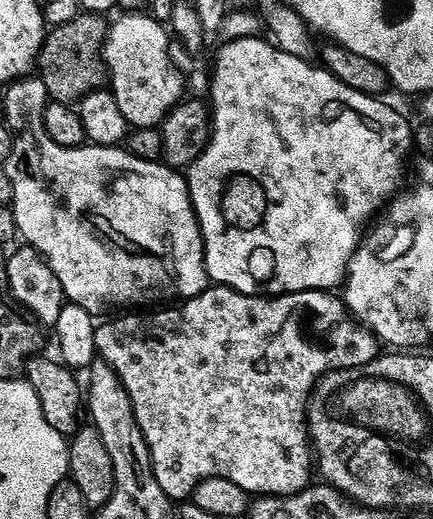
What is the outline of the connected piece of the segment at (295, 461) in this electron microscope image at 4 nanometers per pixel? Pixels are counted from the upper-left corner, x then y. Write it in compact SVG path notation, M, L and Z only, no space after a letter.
M218 284L208 285L207 289L202 290L197 296L180 301L176 310L167 310L171 308L159 308L156 314L143 314L147 312L127 312L124 318L115 318L112 322L100 321L95 328L95 348L98 357L102 361L108 362L113 368L113 372L117 374L121 380L121 384L125 388L125 392L129 396L129 400L133 406L133 416L137 420L137 424L141 428L141 436L145 436L145 444L149 448L149 456L153 464L153 476L157 476L157 484L161 484L161 492L165 492L165 496L172 500L190 499L191 493L195 491L195 485L201 480L212 478L213 476L221 476L225 480L233 480L233 484L237 484L237 488L246 490L248 495L262 496L264 494L296 494L297 491L303 490L312 481L313 478L313 451L309 441L307 432L307 402L311 398L311 389L315 383L329 373L330 370L344 370L345 368L353 368L361 364L369 364L369 360L377 357L381 350L381 343L366 326L360 326L351 316L351 311L343 305L342 297L336 296L334 293L325 290L302 290L301 292L293 292L292 294L277 294L274 296L260 296L257 294L242 294L228 286L220 286Z

